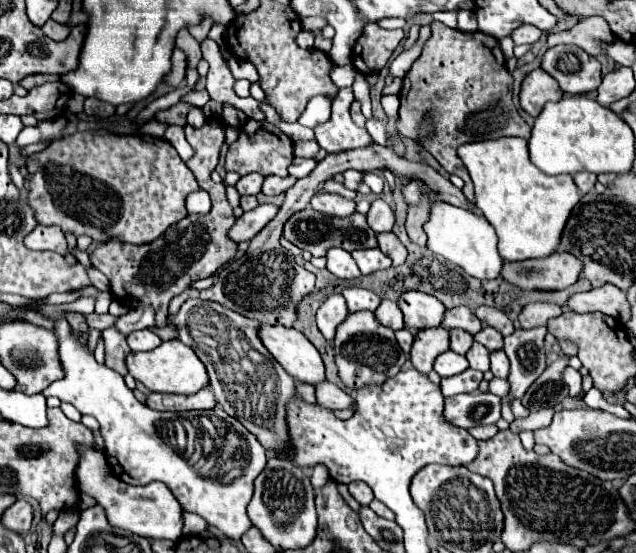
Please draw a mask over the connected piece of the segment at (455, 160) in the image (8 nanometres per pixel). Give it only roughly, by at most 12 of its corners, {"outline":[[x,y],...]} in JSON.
{"outline":[[432,21],[398,133],[474,187],[462,143],[530,137],[496,37]]}

